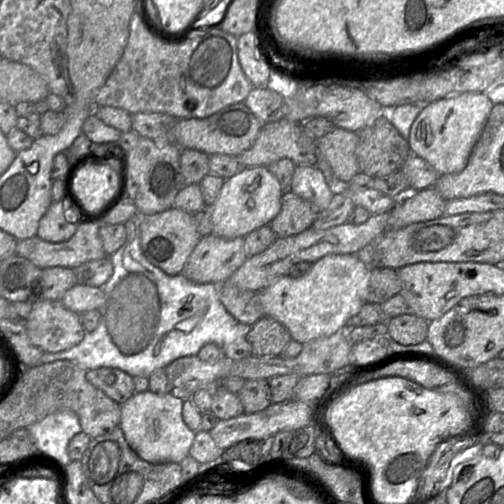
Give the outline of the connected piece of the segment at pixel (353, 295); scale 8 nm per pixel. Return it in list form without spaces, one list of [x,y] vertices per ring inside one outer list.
[[[328,254],[314,262],[306,275],[299,278],[291,275],[280,277],[258,293],[265,316],[281,322],[289,330],[293,340],[304,344],[320,337],[330,336],[343,328],[367,303],[370,278],[371,267],[355,254]]]

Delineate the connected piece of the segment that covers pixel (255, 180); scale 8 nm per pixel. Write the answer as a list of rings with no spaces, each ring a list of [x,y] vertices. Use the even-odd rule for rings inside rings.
[[[267,166],[242,168],[234,176],[225,179],[217,200],[212,205],[212,234],[223,238],[245,237],[255,229],[269,223],[279,214],[282,196],[285,191],[278,179],[268,170]]]

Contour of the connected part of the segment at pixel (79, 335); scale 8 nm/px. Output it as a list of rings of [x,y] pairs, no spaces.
[[[34,299],[25,327],[31,342],[44,352],[50,353],[74,347],[83,340],[86,334],[80,314],[71,311],[59,300]]]

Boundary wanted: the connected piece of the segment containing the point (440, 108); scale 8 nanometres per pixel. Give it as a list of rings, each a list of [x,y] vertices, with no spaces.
[[[462,92],[421,105],[421,112],[411,125],[408,143],[411,152],[429,162],[439,175],[461,172],[467,165],[472,150],[484,129],[493,102],[484,92]]]

